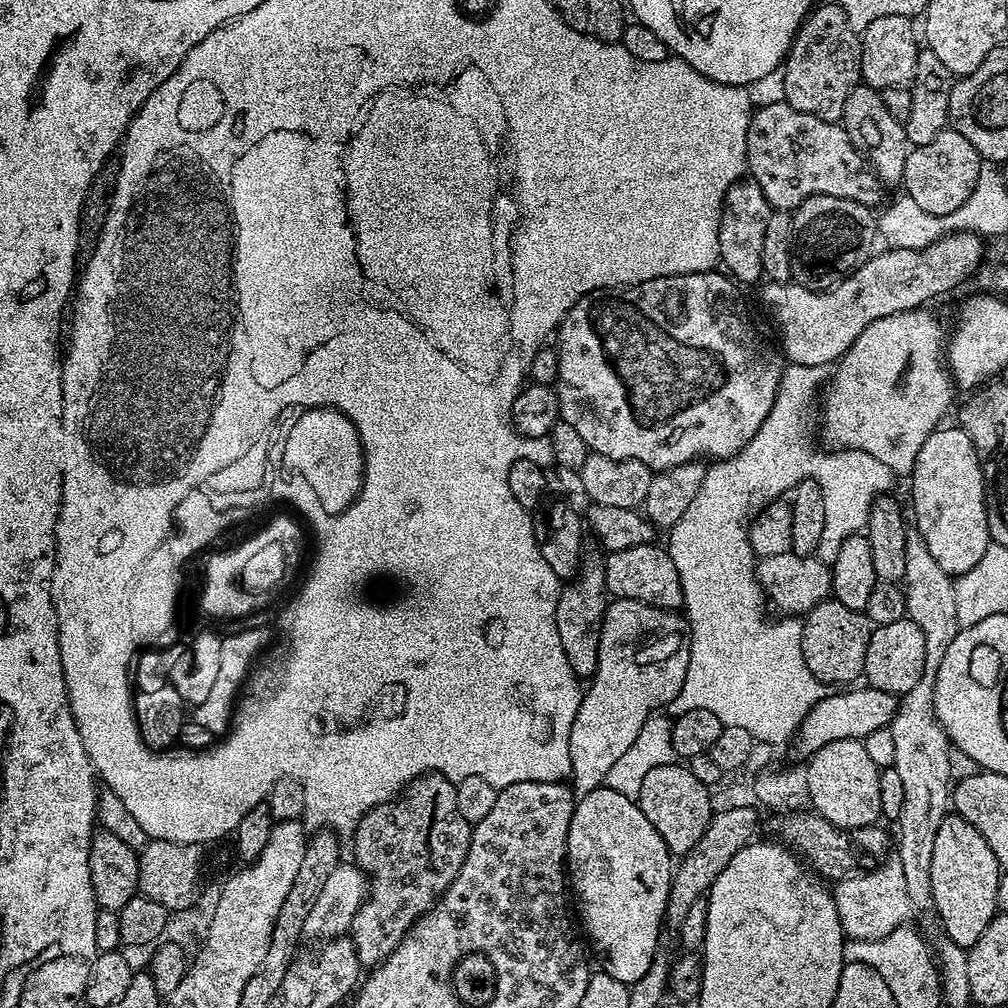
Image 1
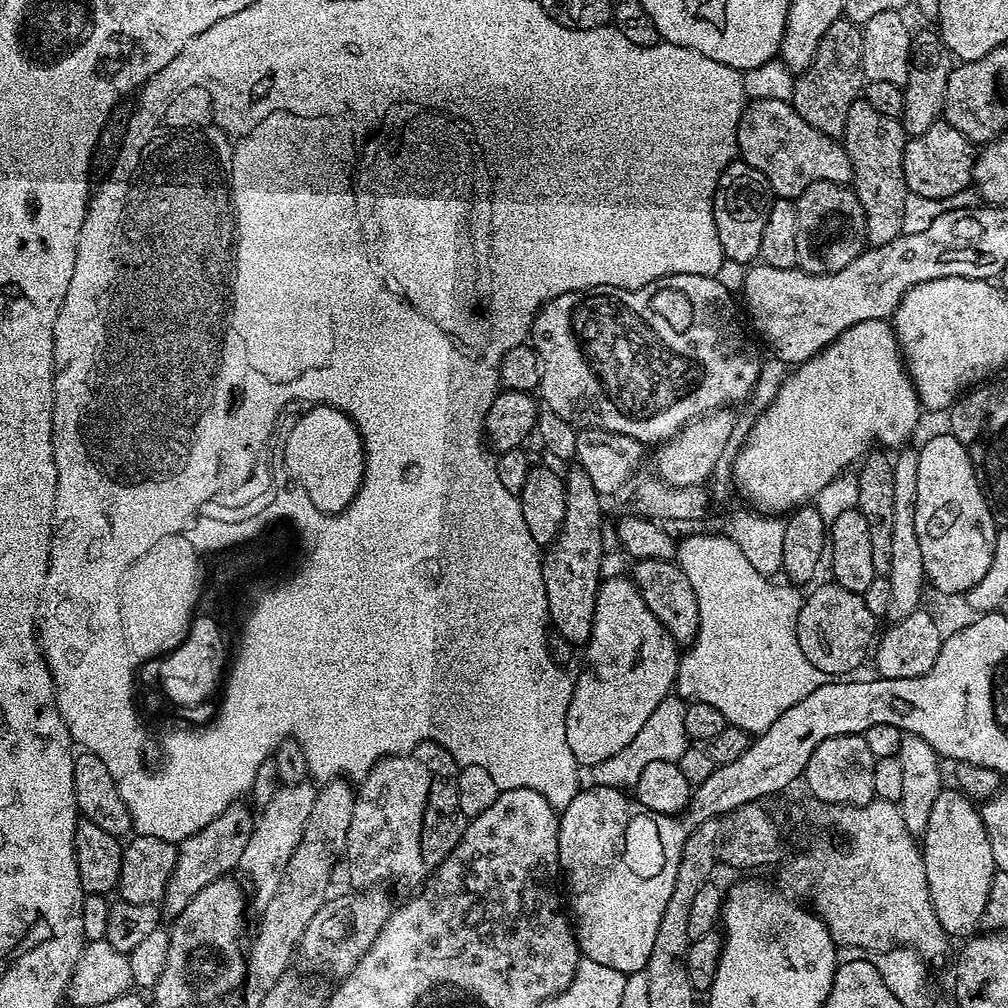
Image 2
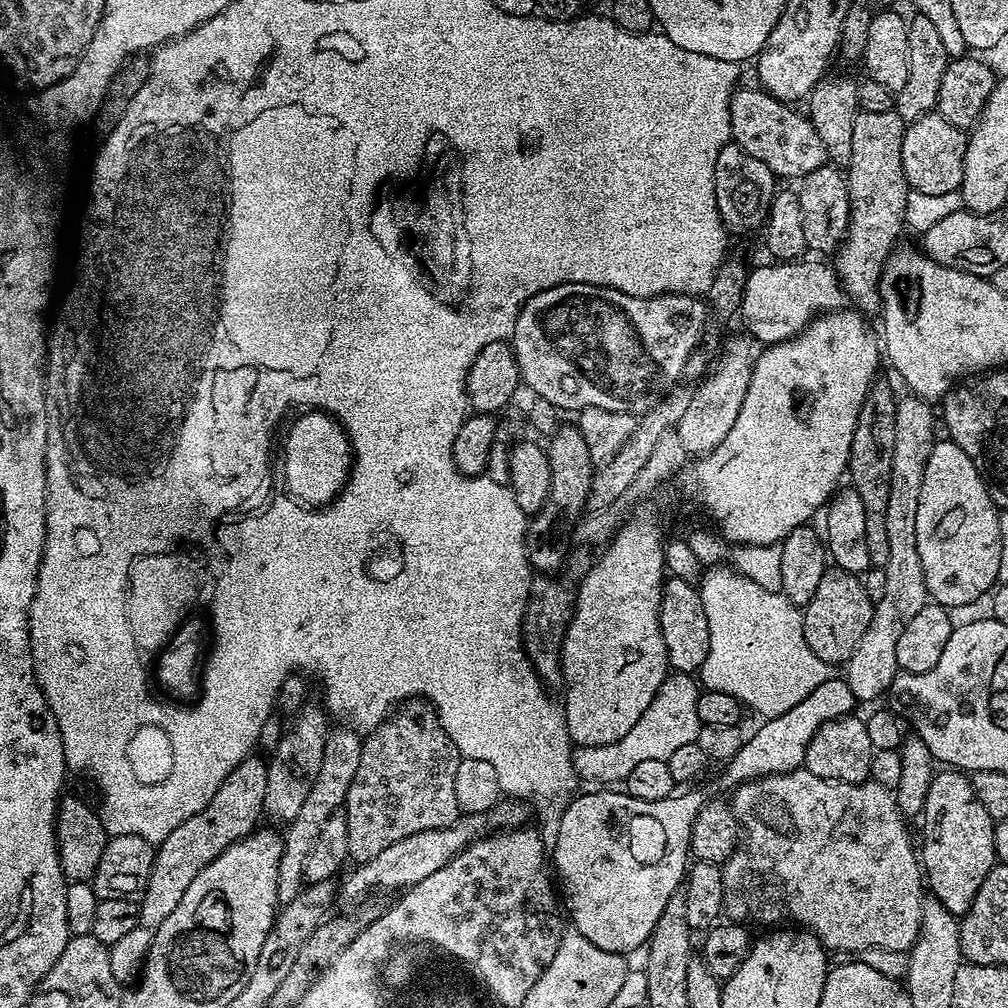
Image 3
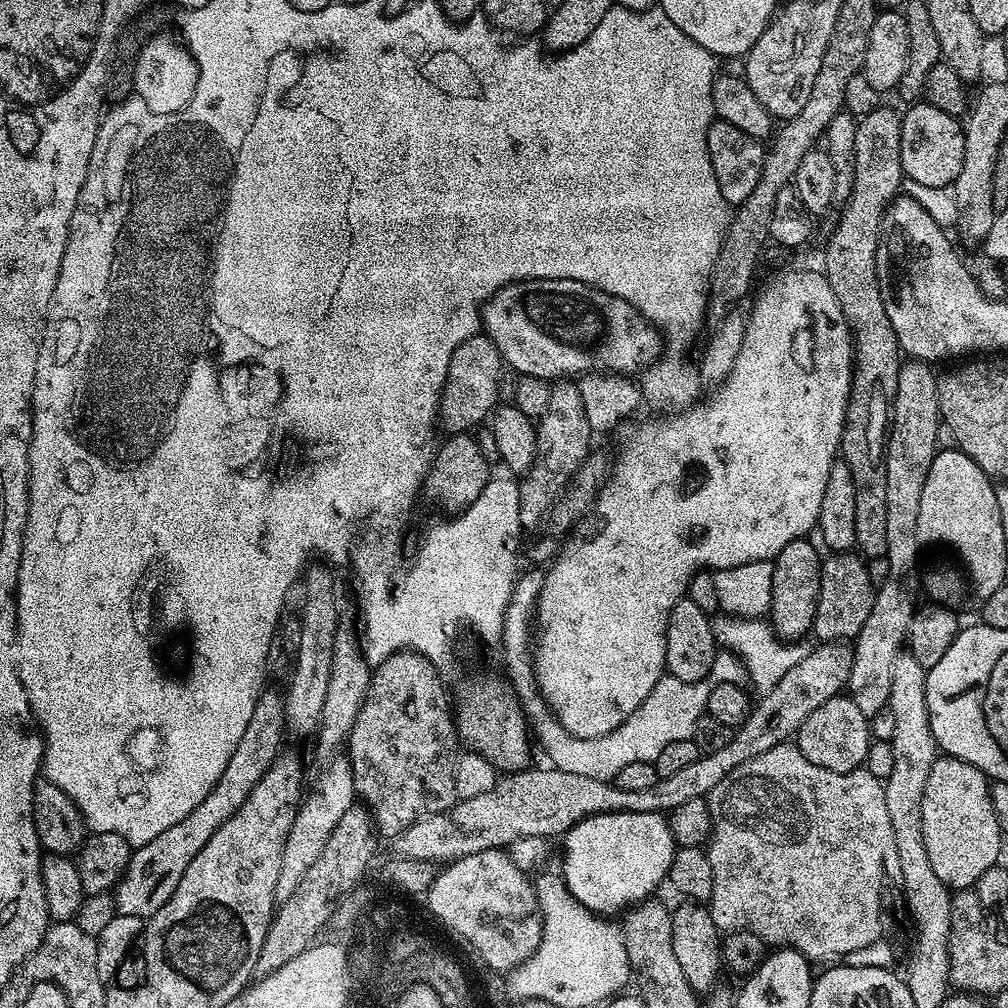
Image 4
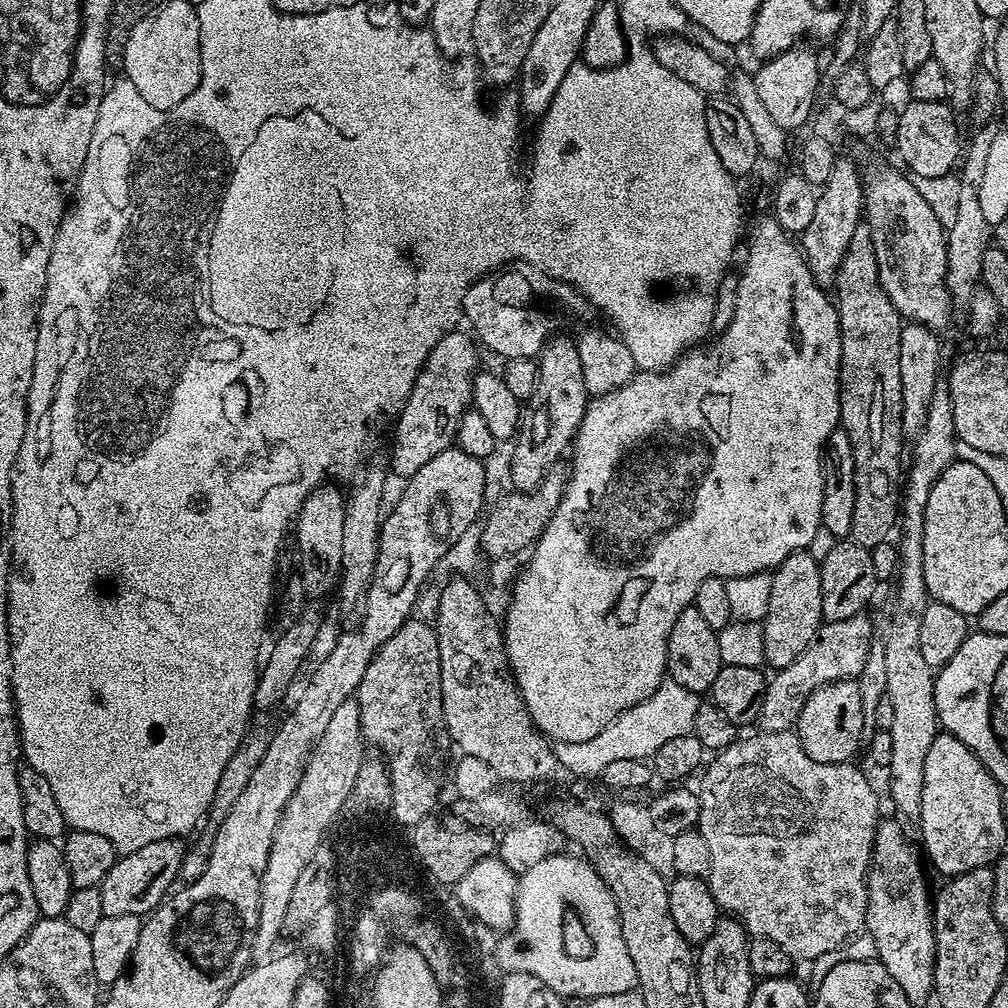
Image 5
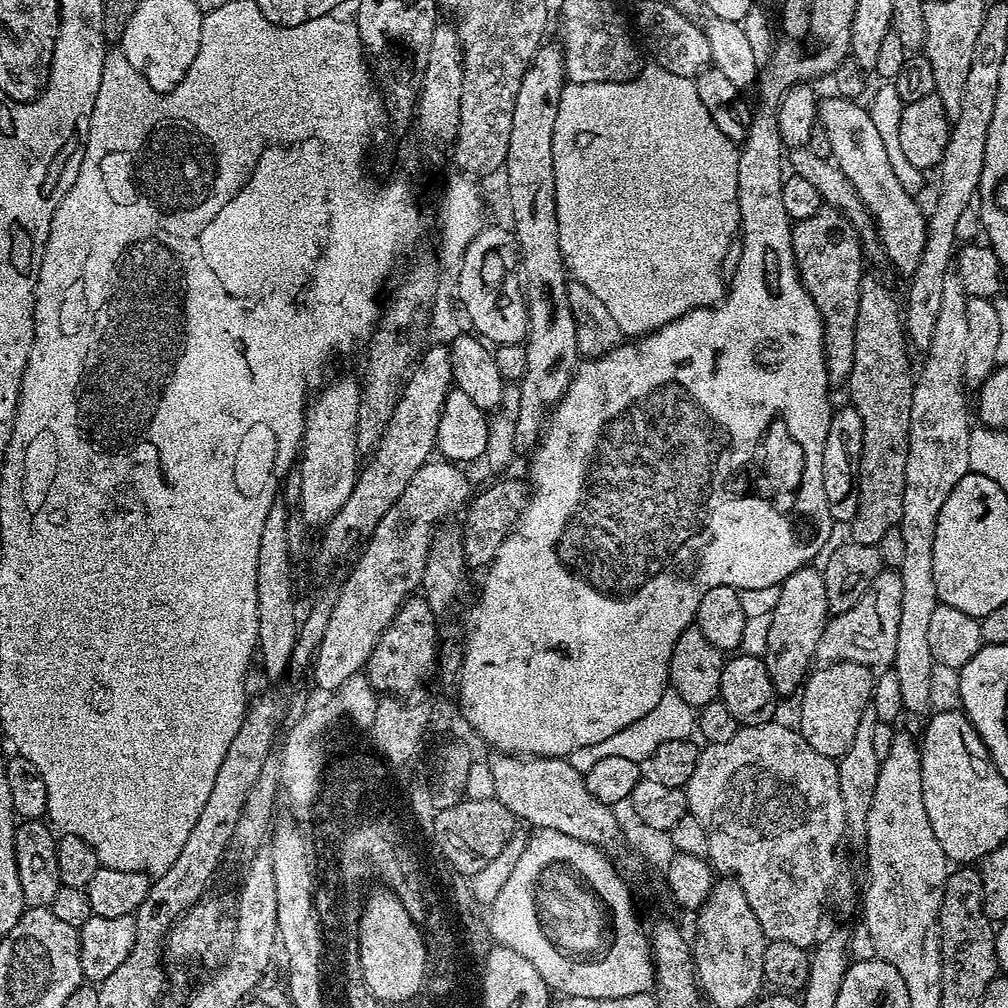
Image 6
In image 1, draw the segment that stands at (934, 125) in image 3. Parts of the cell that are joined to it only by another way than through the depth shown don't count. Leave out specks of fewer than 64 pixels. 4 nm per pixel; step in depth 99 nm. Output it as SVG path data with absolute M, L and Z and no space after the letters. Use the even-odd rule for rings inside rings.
M945 130L934 138L934 142L915 145L909 151L902 188L910 198L914 198L914 202L918 202L918 206L922 206L922 210L926 210L926 214L954 214L954 210L958 210L958 206L970 198L980 177L981 167L978 150L974 150L974 146L970 146L962 134Z

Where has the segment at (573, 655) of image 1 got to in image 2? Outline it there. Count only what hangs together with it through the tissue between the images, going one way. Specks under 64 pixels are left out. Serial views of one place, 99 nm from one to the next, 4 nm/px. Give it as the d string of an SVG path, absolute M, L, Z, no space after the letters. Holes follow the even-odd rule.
M572 466L572 469L566 472L564 476L564 494L566 514L562 518L560 533L542 552L542 583L546 585L548 619L551 627L559 636L559 639L565 640L573 646L584 646L587 645L588 636L592 633L592 623L596 613L596 595L602 583L600 567L603 566L604 555L606 555L606 549L603 546L606 523L604 523L604 508L600 505L602 497L598 490L594 490L594 482L590 482L586 470L582 470L578 466Z

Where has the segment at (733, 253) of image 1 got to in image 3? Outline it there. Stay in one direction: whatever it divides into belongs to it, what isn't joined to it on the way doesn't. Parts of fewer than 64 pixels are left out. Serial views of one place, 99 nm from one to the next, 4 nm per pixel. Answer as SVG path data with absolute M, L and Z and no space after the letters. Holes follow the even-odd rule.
M735 142L718 150L718 162L714 162L714 198L718 202L718 214L729 233L752 232L768 219L768 207L778 191L778 177L758 162L758 158L746 154Z

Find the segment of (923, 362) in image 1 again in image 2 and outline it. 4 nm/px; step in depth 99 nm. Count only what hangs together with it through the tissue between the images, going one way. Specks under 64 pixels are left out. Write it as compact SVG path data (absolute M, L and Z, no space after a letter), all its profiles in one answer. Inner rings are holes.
M888 320L858 322L858 326L850 326L850 330L838 334L838 338L833 344L827 344L818 354L814 354L806 362L795 365L785 375L784 380L780 384L780 389L776 391L775 396L771 397L769 404L772 405L765 410L764 416L757 418L756 425L753 426L752 433L748 436L748 444L741 446L740 453L736 456L736 461L730 464L730 472L734 477L734 484L736 480L737 490L749 500L747 503L755 511L767 514L788 514L801 506L807 505L809 502L815 501L816 496L822 492L824 487L837 479L845 470L851 469L848 467L852 463L855 465L875 445L872 444L875 440L880 443L877 445L883 446L888 450L903 449L909 443L907 440L911 438L912 431L915 430L920 416L922 417L920 400L916 397L916 388L912 384L911 376L908 375L904 358L900 355L900 346L896 342L896 333Z

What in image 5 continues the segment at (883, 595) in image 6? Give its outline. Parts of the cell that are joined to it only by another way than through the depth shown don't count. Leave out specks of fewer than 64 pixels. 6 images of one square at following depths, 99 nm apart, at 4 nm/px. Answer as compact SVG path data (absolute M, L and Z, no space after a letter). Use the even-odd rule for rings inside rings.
M868 614L821 623L814 642L810 642L806 651L794 658L790 666L779 669L773 675L776 677L768 680L758 721L759 731L789 731L800 717L804 700L814 690L835 680L851 680L860 675L862 666L866 666L866 658L872 651L873 643L872 620Z

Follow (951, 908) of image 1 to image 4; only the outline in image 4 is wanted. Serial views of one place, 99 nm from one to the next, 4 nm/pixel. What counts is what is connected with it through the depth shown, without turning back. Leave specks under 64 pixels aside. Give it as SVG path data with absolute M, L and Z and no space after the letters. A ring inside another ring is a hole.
M941 755L937 758L934 766L930 766L930 778L926 778L926 792L922 794L922 838L926 842L926 854L930 854L930 866L934 870L934 874L938 874L938 878L942 878L942 882L950 890L969 888L971 884L978 882L978 878L982 878L982 874L986 870L997 867L999 860L996 859L1000 856L1002 833L998 826L998 818L994 818L994 806L990 802L990 780L982 770L970 766L970 762L955 760L953 756Z

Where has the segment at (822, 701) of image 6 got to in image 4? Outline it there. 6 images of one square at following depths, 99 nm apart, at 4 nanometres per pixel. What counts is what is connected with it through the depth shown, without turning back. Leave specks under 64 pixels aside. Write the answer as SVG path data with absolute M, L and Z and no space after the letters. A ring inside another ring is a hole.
M841 694L822 702L818 710L809 714L796 731L794 743L802 755L814 762L814 766L822 766L822 770L852 772L864 767L870 743L870 720L854 706L851 696Z

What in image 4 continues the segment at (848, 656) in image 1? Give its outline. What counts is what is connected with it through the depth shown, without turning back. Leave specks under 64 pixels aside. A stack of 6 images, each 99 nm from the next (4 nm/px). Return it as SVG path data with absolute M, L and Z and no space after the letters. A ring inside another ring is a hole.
M829 555L820 566L820 593L812 619L812 632L817 636L815 639L820 642L855 641L862 626L866 626L866 618L870 618L876 594L877 589L870 582L868 565L859 555Z

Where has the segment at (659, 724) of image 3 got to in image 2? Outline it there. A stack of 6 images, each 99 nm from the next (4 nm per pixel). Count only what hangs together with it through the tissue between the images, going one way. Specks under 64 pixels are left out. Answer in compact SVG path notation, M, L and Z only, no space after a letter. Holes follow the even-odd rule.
M669 694L662 702L658 702L654 714L646 718L642 730L634 734L634 742L630 742L628 750L618 750L614 758L606 758L606 762L595 765L591 769L592 776L601 788L631 789L638 782L638 774L642 774L642 766L646 762L658 762L659 760L671 760L677 754L689 748L689 739L686 734L686 704L679 696Z

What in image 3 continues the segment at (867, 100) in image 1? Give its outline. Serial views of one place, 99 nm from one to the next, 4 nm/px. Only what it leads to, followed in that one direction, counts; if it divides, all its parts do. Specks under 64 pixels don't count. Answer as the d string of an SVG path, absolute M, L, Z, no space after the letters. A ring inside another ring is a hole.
M857 111L854 118L854 135L850 141L850 162L846 165L846 179L848 182L848 197L850 198L850 218L848 219L848 233L844 241L834 253L834 267L836 277L840 279L840 287L847 299L852 300L851 307L861 313L879 313L880 276L884 273L884 263L888 255L897 247L896 239L900 231L905 231L904 215L906 214L906 198L909 186L906 174L902 170L902 138L906 121L896 111L891 112L862 112Z

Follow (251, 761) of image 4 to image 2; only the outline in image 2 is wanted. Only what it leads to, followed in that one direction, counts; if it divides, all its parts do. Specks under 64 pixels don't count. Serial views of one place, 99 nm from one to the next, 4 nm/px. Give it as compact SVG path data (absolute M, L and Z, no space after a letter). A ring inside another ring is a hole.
M237 802L230 805L225 812L218 814L218 818L214 818L214 822L210 822L190 838L179 841L176 849L176 869L174 874L170 874L170 882L166 886L162 901L165 917L180 916L182 910L190 906L194 894L202 890L202 886L210 886L210 882L221 880L223 876L239 869L242 850L246 850L246 842L250 842L250 834L256 825L253 809L245 804Z

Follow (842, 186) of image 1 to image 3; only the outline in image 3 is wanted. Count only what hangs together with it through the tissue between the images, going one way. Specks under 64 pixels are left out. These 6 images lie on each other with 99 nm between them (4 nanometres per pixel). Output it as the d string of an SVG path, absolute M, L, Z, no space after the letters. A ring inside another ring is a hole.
M737 87L730 98L730 126L732 127L732 140L742 150L746 150L746 154L750 154L754 158L758 158L758 162L763 162L765 166L770 166L770 170L778 178L784 176L788 182L799 181L801 176L810 174L810 170L818 170L825 167L829 163L826 154L826 146L822 146L822 138L818 138L818 134L814 134L814 126L808 120L807 115L803 111L795 112L791 103L774 98L763 88L744 89Z

